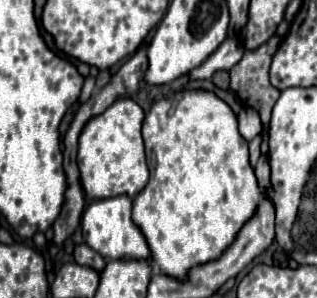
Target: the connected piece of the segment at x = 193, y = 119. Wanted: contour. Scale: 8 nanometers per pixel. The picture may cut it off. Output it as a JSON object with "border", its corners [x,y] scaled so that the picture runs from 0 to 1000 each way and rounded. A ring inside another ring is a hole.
{"border":[[[565,305],[533,332],[495,339],[457,393],[451,466],[476,601],[420,668],[420,748],[464,802],[476,869],[508,916],[558,943],[590,943],[596,903],[703,856],[823,681],[823,628],[785,554],[785,493],[754,453],[744,383],[666,305]]]}

